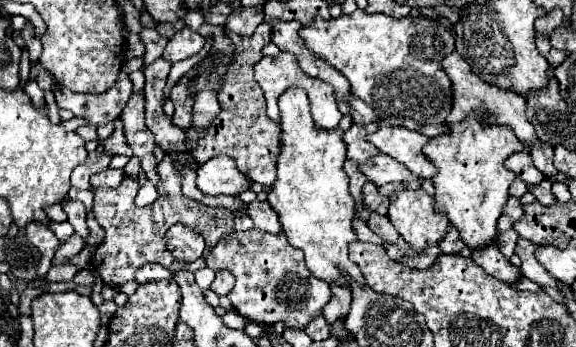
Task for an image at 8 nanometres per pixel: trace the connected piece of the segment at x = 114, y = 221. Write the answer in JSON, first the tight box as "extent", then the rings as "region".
{"extent":[91,152,235,288],"region":[[[165,152],[163,160],[159,162],[157,172],[161,176],[161,188],[157,188],[159,196],[151,206],[140,208],[135,206],[133,200],[135,200],[135,194],[137,194],[139,186],[137,186],[137,180],[131,180],[131,178],[123,178],[123,184],[117,186],[117,188],[95,190],[93,214],[95,214],[95,220],[105,230],[105,240],[97,248],[91,266],[99,272],[103,282],[109,284],[109,286],[119,288],[119,286],[135,280],[135,272],[149,262],[163,264],[163,234],[175,222],[181,222],[183,226],[203,234],[207,246],[215,244],[221,236],[231,234],[235,230],[233,228],[233,218],[235,216],[233,216],[231,210],[211,208],[211,206],[205,206],[201,202],[189,200],[181,194],[181,178],[183,176],[181,176],[181,170],[175,164],[175,158],[169,152]]]}

